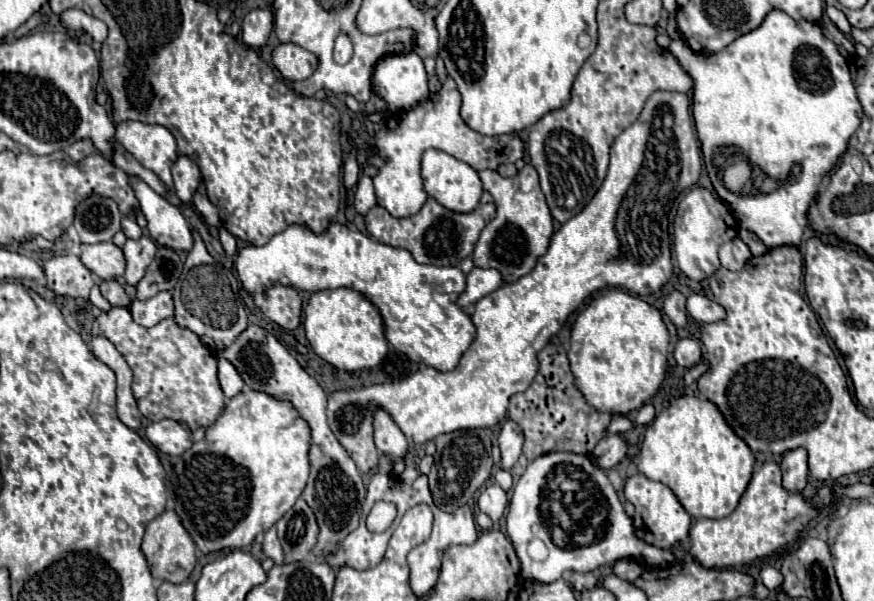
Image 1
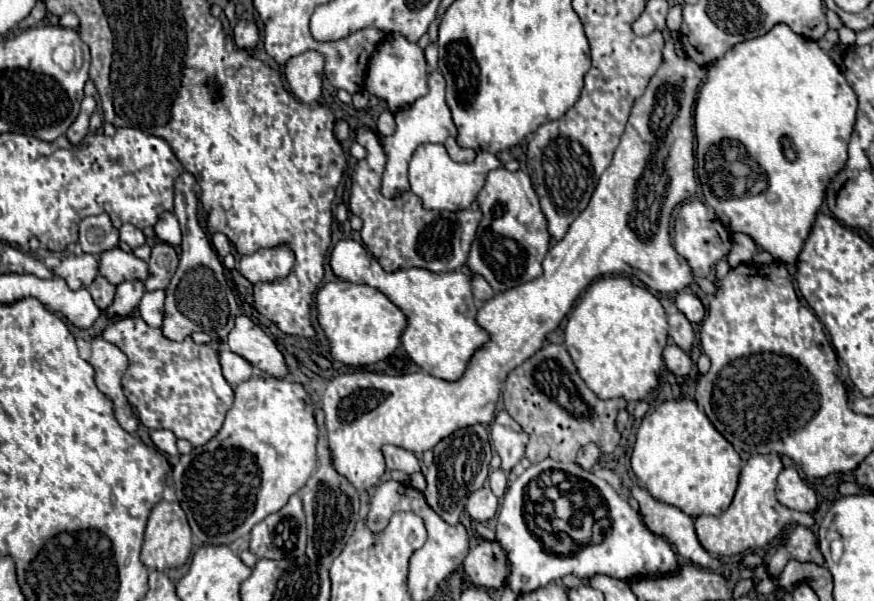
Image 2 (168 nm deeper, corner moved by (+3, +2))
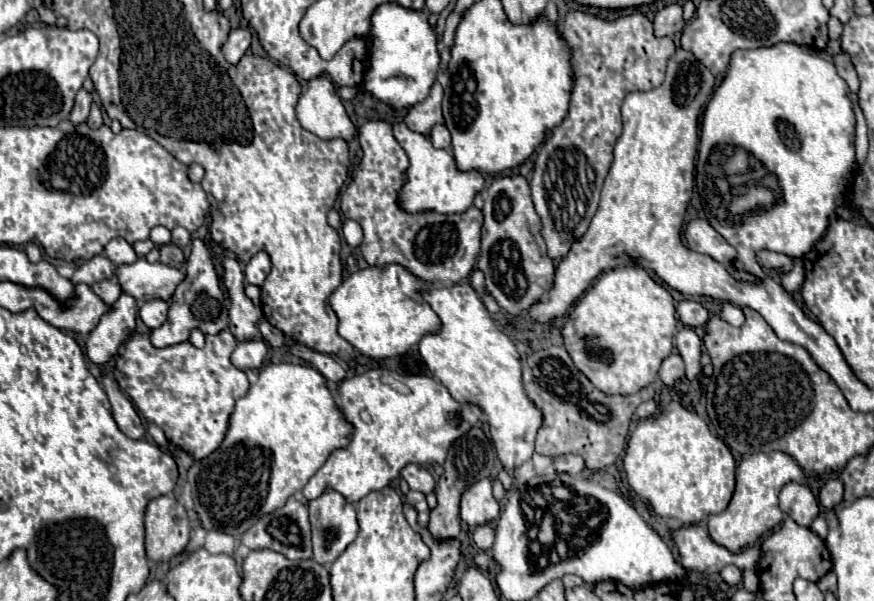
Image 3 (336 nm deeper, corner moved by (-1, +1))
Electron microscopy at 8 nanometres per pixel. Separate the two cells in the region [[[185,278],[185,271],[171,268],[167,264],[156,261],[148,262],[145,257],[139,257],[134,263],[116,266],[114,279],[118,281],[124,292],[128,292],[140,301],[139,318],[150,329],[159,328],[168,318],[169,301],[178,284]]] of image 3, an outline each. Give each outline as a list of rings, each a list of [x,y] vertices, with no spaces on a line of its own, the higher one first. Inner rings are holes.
[[[139,257],[134,263],[116,266],[114,277],[124,292],[140,302],[152,299],[169,302],[184,278],[184,270],[171,268],[159,261],[151,263],[145,257]]]
[[[152,299],[140,302],[139,318],[150,329],[159,328],[168,318],[169,302]]]

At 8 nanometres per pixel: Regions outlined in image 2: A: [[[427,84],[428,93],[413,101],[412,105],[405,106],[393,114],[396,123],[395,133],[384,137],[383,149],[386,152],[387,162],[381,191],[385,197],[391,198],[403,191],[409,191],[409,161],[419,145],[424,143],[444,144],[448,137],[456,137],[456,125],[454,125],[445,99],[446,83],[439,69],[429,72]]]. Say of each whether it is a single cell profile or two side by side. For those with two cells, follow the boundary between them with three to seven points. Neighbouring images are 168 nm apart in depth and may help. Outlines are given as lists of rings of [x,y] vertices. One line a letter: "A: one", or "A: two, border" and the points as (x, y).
A: one

